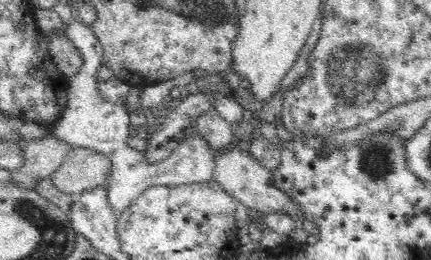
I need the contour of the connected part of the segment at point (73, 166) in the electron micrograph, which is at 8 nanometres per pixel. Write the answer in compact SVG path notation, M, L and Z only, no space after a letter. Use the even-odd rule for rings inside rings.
M74 147L49 178L58 190L79 196L92 188L103 187L110 172L111 159L105 153Z

